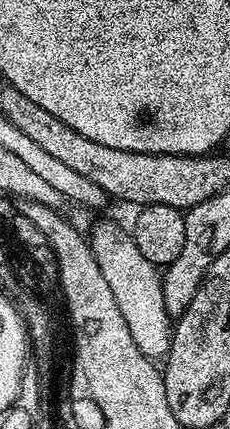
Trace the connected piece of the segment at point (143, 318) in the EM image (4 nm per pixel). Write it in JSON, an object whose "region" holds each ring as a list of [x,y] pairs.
{"region":[[[100,221],[96,225],[96,234],[91,234],[90,244],[94,251],[98,267],[101,268],[114,299],[117,300],[118,311],[121,312],[134,338],[138,349],[153,359],[165,358],[172,345],[172,319],[165,309],[162,299],[161,274],[134,243],[131,232],[112,221]]]}

